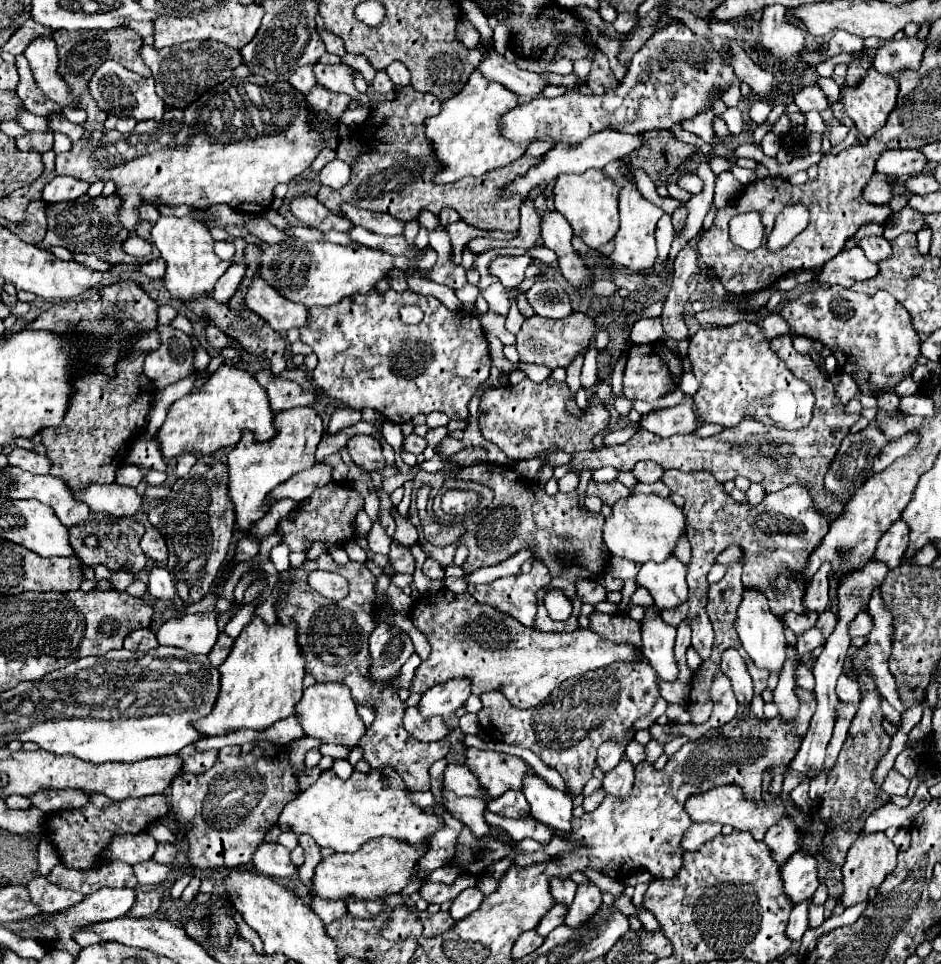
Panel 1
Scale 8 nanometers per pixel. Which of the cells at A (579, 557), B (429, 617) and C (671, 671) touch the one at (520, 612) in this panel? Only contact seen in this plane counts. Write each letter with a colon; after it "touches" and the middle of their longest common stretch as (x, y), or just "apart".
A: touches (549, 571)
B: touches (499, 610)
C: apart

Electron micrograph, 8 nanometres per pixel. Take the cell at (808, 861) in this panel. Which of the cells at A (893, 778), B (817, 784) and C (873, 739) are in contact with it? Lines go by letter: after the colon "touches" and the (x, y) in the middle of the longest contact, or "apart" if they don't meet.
A: apart
B: apart
C: touches (817, 865)

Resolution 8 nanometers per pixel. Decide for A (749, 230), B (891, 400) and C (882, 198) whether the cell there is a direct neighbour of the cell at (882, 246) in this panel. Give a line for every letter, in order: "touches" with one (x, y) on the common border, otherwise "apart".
A: apart
B: apart
C: apart

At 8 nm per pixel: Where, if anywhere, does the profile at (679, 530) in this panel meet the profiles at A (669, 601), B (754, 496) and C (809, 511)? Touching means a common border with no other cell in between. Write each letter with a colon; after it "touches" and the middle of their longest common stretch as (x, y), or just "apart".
A: touches (659, 562)
B: apart
C: touches (686, 521)

